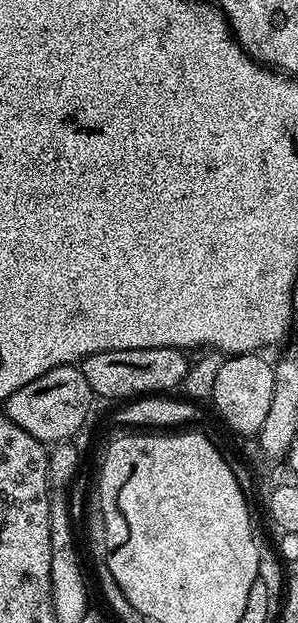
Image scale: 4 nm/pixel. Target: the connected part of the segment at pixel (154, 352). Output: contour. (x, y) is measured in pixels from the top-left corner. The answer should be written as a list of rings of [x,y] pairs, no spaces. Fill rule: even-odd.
[[[141,348],[140,350],[108,350],[85,356],[80,361],[84,378],[95,397],[129,402],[147,394],[170,394],[182,383],[192,364],[181,348]]]

